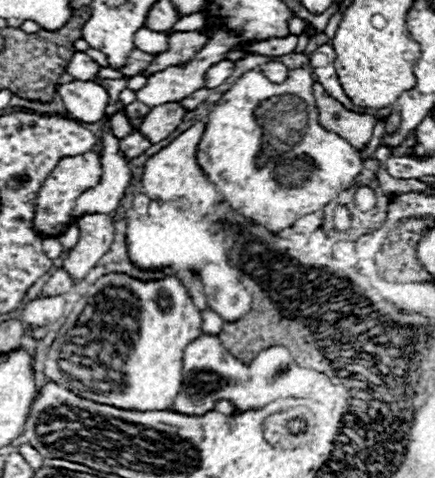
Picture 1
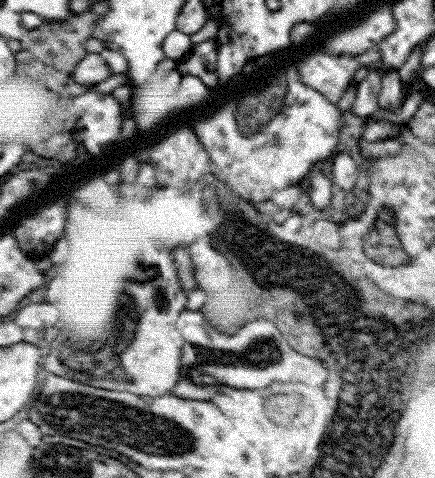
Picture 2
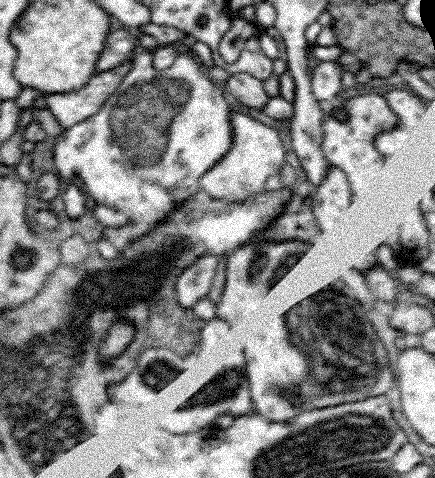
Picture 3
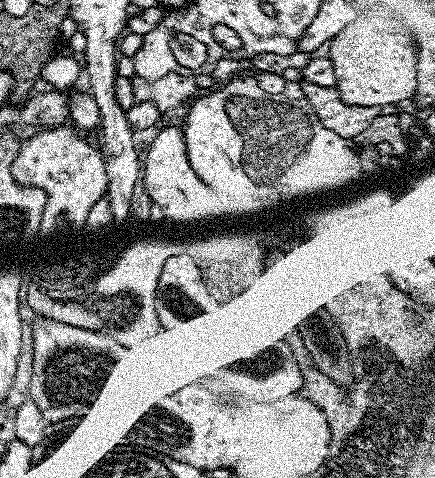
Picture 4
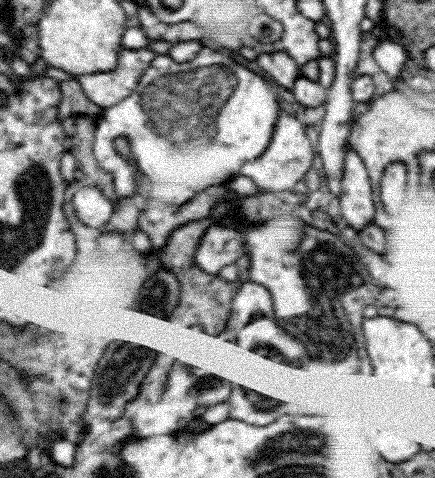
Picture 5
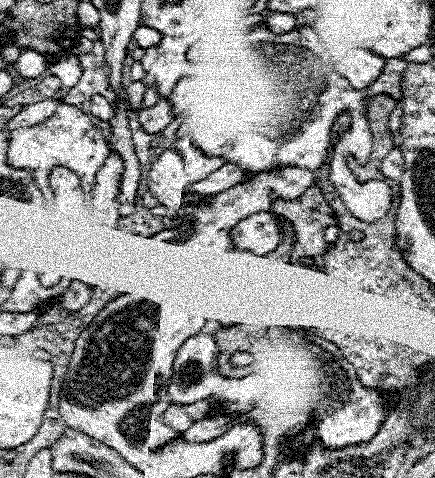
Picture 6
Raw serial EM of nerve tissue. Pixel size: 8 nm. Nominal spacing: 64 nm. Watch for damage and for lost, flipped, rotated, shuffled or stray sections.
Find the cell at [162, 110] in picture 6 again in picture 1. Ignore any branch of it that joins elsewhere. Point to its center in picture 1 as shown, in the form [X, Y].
[132, 146]

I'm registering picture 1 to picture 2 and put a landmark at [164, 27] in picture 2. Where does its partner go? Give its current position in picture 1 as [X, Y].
[134, 23]

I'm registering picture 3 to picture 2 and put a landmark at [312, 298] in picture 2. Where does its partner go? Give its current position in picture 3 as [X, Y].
[101, 319]

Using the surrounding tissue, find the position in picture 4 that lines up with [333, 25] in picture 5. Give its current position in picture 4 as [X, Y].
[114, 37]

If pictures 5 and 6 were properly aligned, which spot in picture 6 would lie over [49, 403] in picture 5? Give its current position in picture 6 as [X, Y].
[393, 396]

